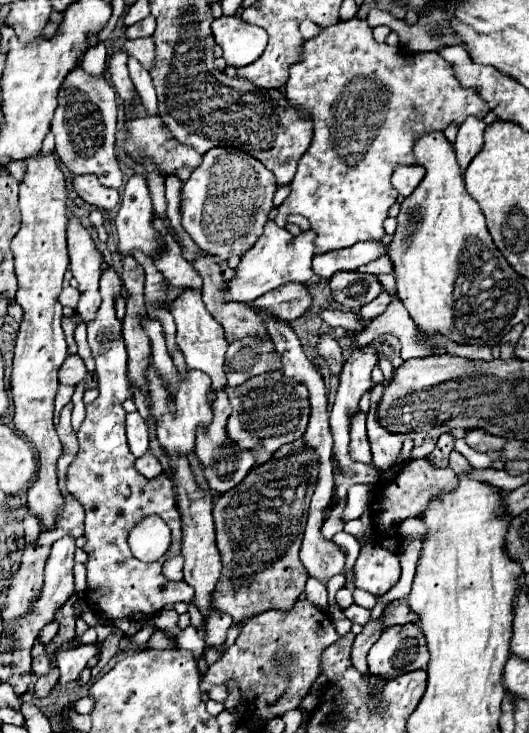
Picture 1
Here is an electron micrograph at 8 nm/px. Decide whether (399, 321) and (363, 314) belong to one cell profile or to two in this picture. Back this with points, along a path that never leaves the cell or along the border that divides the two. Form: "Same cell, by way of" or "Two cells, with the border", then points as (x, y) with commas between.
Two cells, with the border (366, 324), (371, 323), (371, 321), (374, 321), (387, 310), (388, 304), (391, 302), (391, 295)

